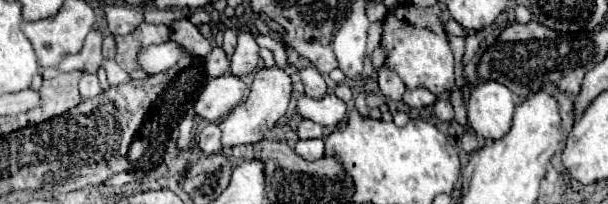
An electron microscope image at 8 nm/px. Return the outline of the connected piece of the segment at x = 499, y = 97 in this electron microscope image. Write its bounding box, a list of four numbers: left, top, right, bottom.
[467,81,513,141]

